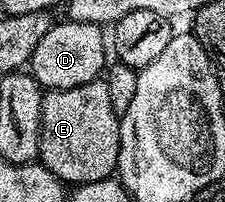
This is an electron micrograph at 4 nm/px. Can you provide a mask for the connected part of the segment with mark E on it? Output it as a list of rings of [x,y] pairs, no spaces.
[[[100,78],[93,82],[85,82],[81,86],[73,86],[73,90],[44,91],[43,101],[41,102],[41,134],[39,135],[38,163],[45,165],[58,180],[62,180],[64,185],[67,186],[78,186],[108,179],[119,166],[119,122],[120,117],[113,110],[113,102],[109,102],[109,86],[106,79]]]

